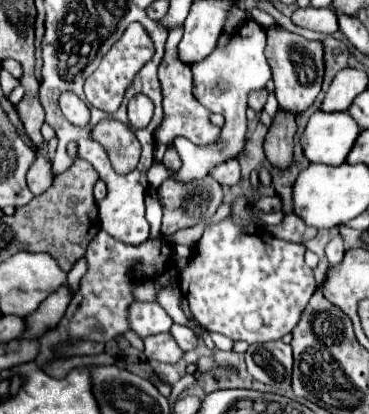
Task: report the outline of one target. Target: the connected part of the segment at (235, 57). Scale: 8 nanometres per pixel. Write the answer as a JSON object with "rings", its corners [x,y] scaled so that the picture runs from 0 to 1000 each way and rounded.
{"rings":[[[675,46],[642,85],[631,85],[626,104],[615,114],[588,114],[561,143],[545,152],[518,157],[523,171],[523,229],[577,273],[599,273],[610,283],[610,297],[599,307],[599,326],[583,345],[556,353],[534,353],[499,331],[480,331],[469,341],[477,365],[485,365],[488,384],[496,384],[491,408],[458,413],[447,399],[409,399],[398,413],[404,447],[431,452],[453,432],[474,432],[485,442],[518,442],[534,432],[550,432],[572,418],[583,399],[599,399],[604,389],[637,384],[664,350],[664,316],[669,316],[669,225],[680,215],[707,215],[734,191],[734,162],[724,157],[718,138],[718,70],[696,60],[686,46]]]}

